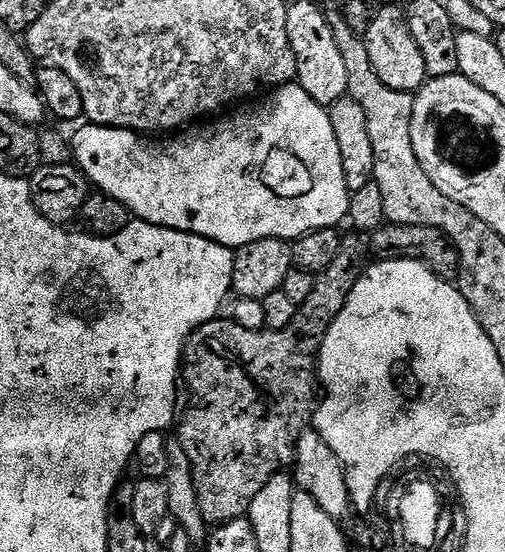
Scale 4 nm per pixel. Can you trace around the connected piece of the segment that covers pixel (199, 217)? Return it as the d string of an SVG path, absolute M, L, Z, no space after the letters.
M297 82L283 84L273 93L273 96L274 104L272 101L266 100L263 104L256 105L255 108L246 108L243 112L231 111L226 114L231 114L231 116L223 115L221 118L214 118L209 122L190 126L177 134L166 134L161 138L133 132L131 128L111 128L108 124L82 122L75 127L79 128L74 132L74 140L72 136L72 160L81 168L87 180L97 191L116 198L116 202L120 202L137 219L145 220L147 224L155 224L161 228L171 228L203 236L209 240L215 240L217 244L223 244L224 247L231 250L237 250L257 240L267 240L268 238L293 242L312 230L338 228L341 225L341 220L345 221L350 214L350 191L344 182L344 166L340 162L340 146L336 146L336 134L332 131L329 111L312 98L308 98L306 91Z

